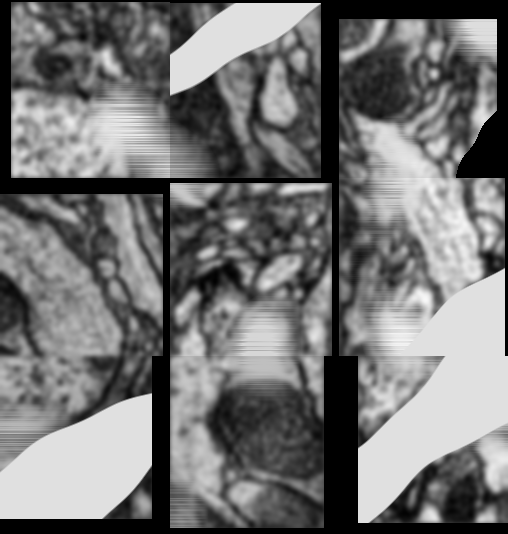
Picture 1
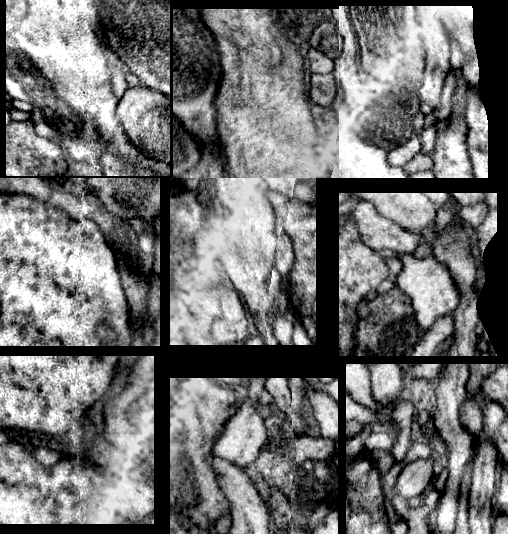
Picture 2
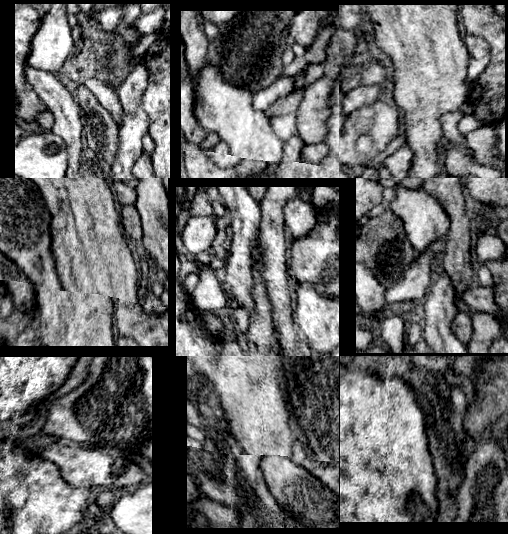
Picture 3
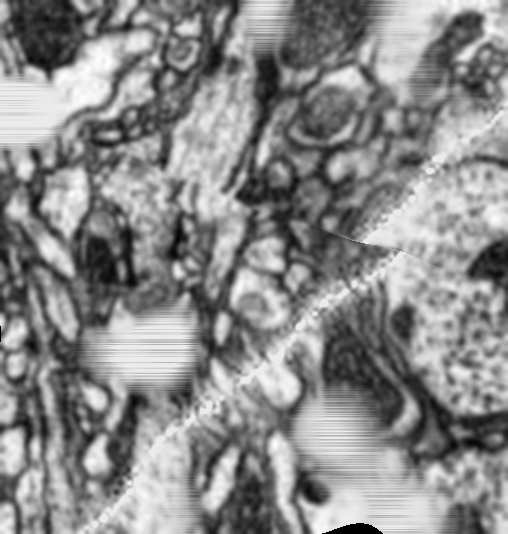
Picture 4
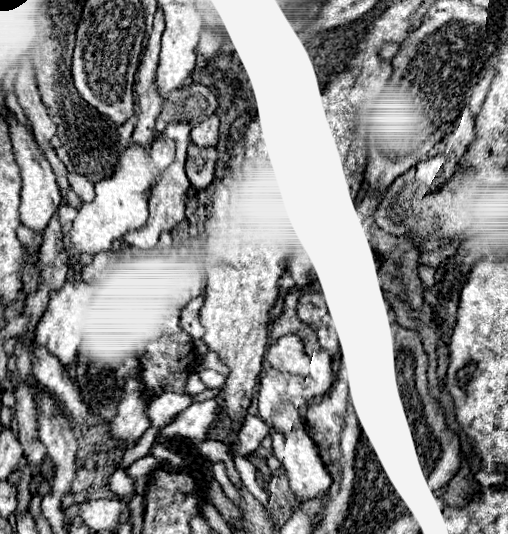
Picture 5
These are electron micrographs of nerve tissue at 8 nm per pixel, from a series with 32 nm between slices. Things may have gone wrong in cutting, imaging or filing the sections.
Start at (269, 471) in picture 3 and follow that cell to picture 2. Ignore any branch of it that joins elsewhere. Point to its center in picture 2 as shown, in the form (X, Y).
(150, 122)

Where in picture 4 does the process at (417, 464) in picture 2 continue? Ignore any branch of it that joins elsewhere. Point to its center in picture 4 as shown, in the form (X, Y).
(97, 398)

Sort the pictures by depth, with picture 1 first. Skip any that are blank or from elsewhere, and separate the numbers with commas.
1, 3, 2, 5, 4

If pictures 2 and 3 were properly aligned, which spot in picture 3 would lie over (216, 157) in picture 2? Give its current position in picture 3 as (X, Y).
(27, 306)

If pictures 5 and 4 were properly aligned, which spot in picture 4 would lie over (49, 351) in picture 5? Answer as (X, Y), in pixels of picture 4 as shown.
(52, 232)

